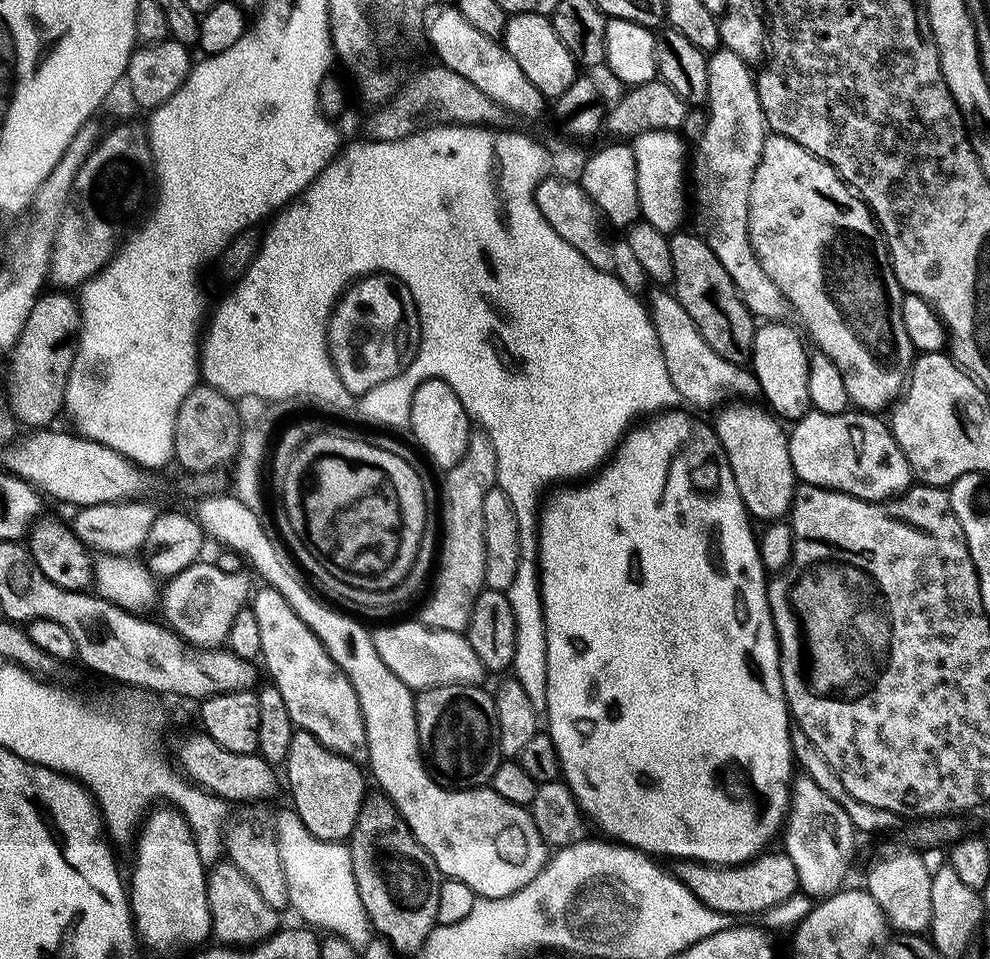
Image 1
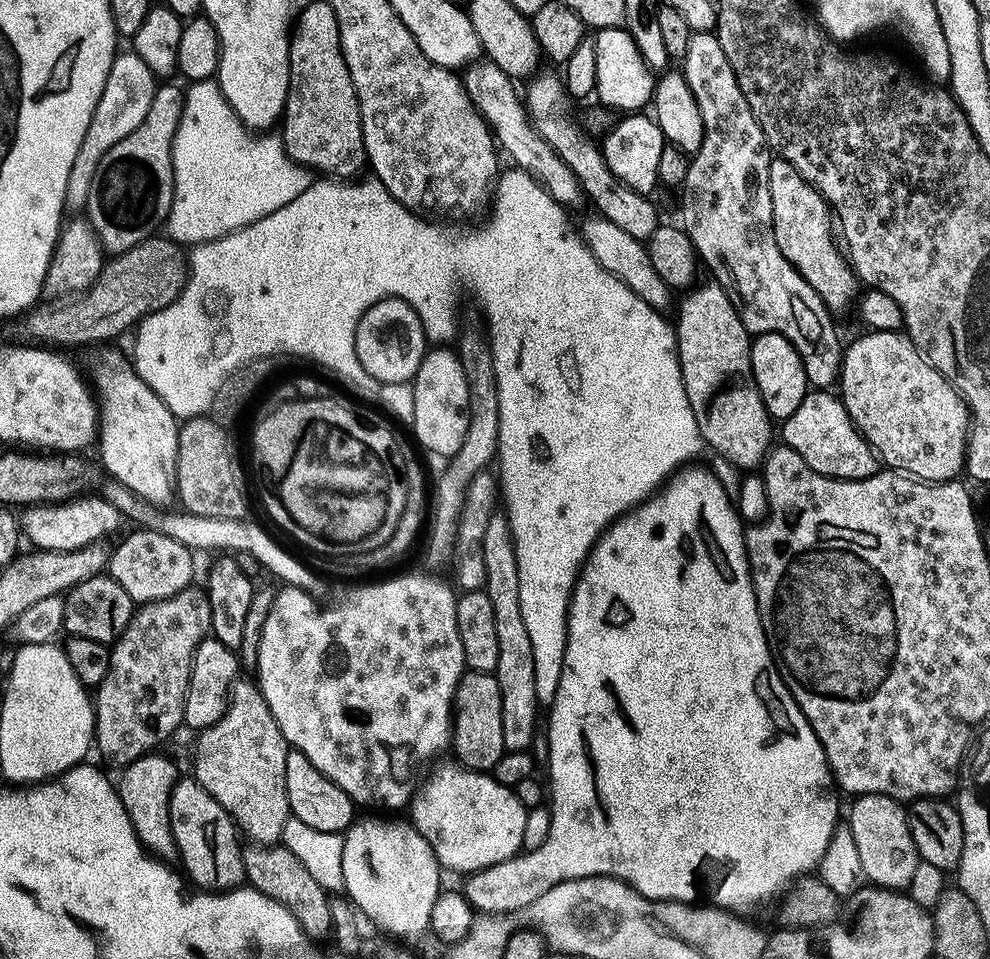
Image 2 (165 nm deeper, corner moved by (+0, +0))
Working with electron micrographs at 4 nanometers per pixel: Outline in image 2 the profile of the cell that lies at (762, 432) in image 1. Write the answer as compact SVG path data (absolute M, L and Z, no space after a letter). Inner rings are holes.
M697 283L687 289L681 295L684 296L681 300L679 297L678 307L675 309L676 356L680 360L686 398L690 398L690 410L694 410L694 418L698 422L698 430L705 445L709 449L712 447L722 459L729 460L734 467L744 468L740 470L756 470L763 465L768 449L773 447L774 421L762 402L762 394L758 394L758 382L754 382L753 337L746 330L746 326L742 326L742 318L738 318L738 310L734 310L730 298L726 298L726 290L722 290L718 283L707 283Z

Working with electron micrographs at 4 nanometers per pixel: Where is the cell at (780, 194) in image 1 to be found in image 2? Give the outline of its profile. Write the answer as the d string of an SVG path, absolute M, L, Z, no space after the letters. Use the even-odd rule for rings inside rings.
M776 158L770 166L770 202L774 210L774 238L778 238L778 250L782 250L790 266L814 286L829 312L839 314L851 304L853 307L858 296L856 273L834 235L834 217L818 190L807 184L790 162Z

